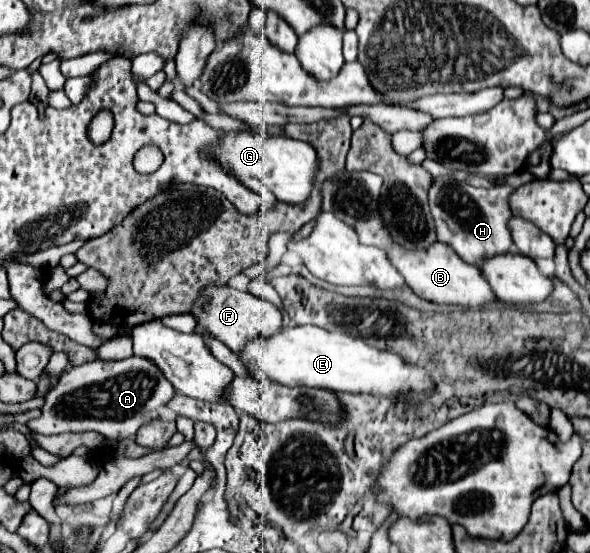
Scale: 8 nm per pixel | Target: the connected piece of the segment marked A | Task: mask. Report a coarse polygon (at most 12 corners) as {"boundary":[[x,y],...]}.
{"boundary":[[145,358],[67,368],[39,434],[125,440],[175,388]]}

